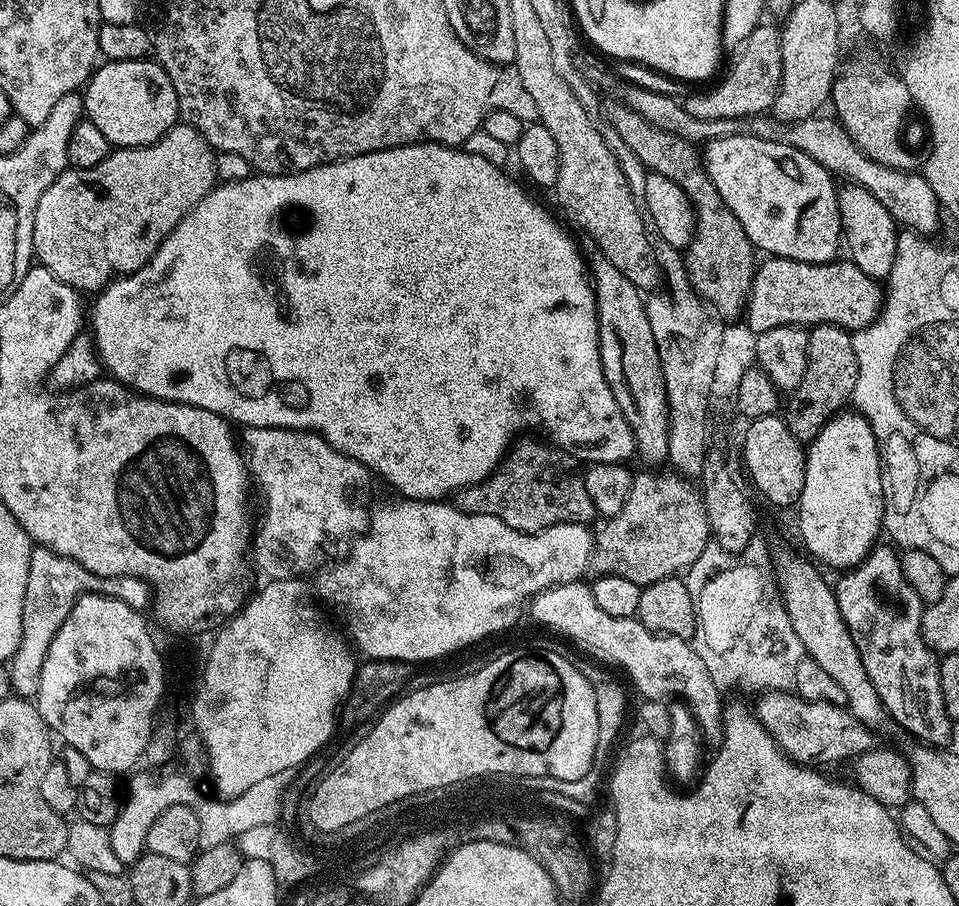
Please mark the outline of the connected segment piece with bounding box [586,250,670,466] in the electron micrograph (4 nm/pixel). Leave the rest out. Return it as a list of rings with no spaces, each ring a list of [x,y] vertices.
[[[589,251],[586,263],[596,299],[598,342],[604,377],[626,422],[632,427],[636,439],[636,456],[648,463],[645,465],[663,465],[667,461],[670,446],[668,399],[664,375],[660,369],[658,346],[654,342],[654,330],[650,330],[650,318],[646,314],[642,289],[634,286],[634,282],[630,282],[630,278],[626,278],[626,274],[616,269],[610,258],[601,252]]]

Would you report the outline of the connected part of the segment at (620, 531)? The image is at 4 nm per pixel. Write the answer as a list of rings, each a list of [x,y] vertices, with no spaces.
[[[644,471],[648,472],[633,475],[626,506],[617,516],[605,519],[604,529],[595,533],[590,568],[596,576],[621,576],[647,586],[683,573],[698,554],[709,551],[712,531],[699,487],[671,471]]]

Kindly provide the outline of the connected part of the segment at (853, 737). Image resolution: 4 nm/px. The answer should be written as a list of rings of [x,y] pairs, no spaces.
[[[764,690],[759,693],[760,701],[754,704],[756,716],[762,726],[778,742],[778,746],[791,760],[805,766],[824,766],[836,764],[839,760],[851,761],[863,752],[869,752],[874,746],[874,734],[862,722],[858,722],[847,707],[839,704],[828,704],[824,700],[804,700],[792,690]]]

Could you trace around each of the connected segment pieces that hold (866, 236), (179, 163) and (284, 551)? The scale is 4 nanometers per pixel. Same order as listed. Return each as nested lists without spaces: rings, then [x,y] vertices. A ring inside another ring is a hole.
[[[851,182],[839,185],[838,210],[842,244],[852,263],[872,280],[887,281],[898,250],[898,225],[890,210],[886,210],[886,206],[882,206],[882,202],[878,202],[878,198],[870,194],[870,190]]]
[[[177,122],[161,140],[155,140],[153,144],[148,144],[145,148],[116,148],[109,151],[107,158],[94,166],[89,168],[69,167],[44,191],[42,198],[38,198],[38,206],[34,210],[34,242],[32,243],[35,259],[43,267],[50,269],[59,280],[69,284],[71,288],[84,294],[87,294],[87,292],[92,292],[91,294],[99,293],[100,289],[113,278],[127,276],[129,272],[136,272],[142,265],[148,264],[161,242],[172,233],[174,226],[178,226],[178,222],[182,222],[182,218],[187,212],[207,192],[211,192],[216,187],[218,183],[216,158],[217,153],[206,142],[206,138],[202,138],[202,134],[197,128],[191,128],[189,124]]]
[[[244,428],[242,451],[251,483],[264,499],[264,517],[257,528],[255,525],[250,544],[253,549],[272,556],[272,560],[266,561],[260,568],[265,581],[291,580],[304,574],[300,572],[311,573],[317,567],[316,559],[323,554],[328,540],[351,541],[357,533],[367,529],[370,512],[360,505],[356,491],[370,479],[368,469],[362,462],[330,446],[330,442],[323,440],[316,432],[299,432],[293,428]]]

